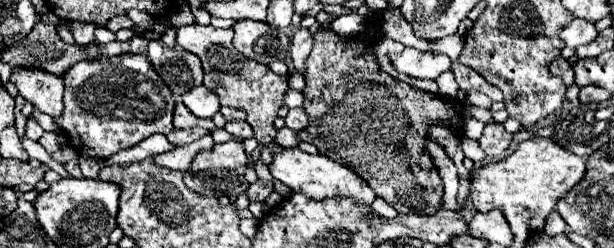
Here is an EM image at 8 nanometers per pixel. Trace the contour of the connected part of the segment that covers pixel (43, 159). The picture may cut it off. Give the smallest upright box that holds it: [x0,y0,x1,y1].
[20,136,70,178]

